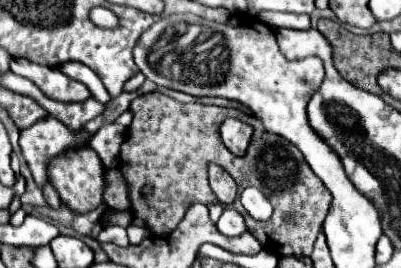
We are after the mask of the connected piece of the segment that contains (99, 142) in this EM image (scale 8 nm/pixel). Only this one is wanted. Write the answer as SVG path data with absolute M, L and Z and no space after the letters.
M107 123L91 137L89 147L95 149L95 153L101 157L107 169L113 169L119 165L119 145L123 139L125 139L125 127L117 123Z

